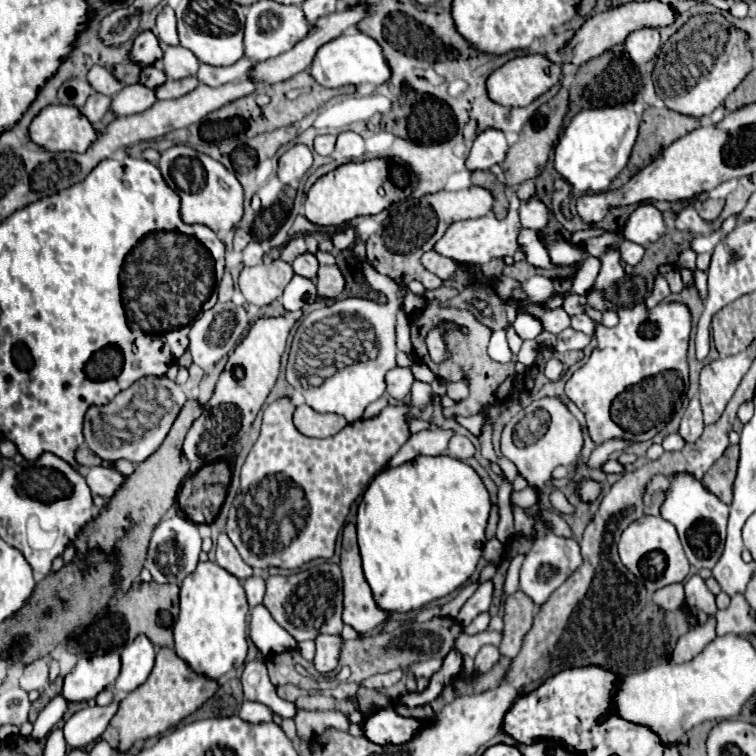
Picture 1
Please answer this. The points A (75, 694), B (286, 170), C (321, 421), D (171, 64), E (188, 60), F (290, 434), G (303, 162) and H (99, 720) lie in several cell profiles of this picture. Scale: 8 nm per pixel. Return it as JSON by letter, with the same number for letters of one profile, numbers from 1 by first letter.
{"A":1,"B":2,"C":3,"D":4,"E":4,"F":5,"G":2,"H":6}

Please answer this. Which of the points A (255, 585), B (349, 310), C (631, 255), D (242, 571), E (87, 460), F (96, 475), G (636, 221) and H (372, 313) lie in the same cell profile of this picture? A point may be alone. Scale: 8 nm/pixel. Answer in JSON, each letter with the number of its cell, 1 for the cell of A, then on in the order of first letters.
{"A":1,"B":2,"C":3,"D":4,"E":5,"F":6,"G":7,"H":2}

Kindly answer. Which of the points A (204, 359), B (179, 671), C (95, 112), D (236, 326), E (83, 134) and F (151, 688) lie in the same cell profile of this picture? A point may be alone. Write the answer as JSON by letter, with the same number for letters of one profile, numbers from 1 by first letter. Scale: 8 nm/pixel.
{"A":1,"B":2,"C":3,"D":1,"E":4,"F":2}

